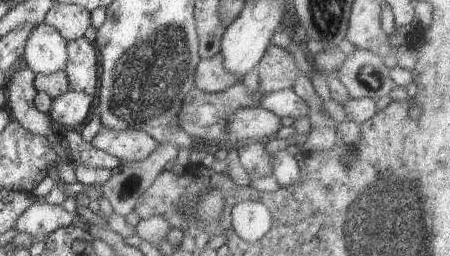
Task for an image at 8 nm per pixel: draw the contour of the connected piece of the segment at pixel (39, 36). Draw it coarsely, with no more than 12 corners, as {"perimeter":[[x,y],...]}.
{"perimeter":[[54,26],[30,32],[22,58],[35,74],[66,68],[69,45]]}

